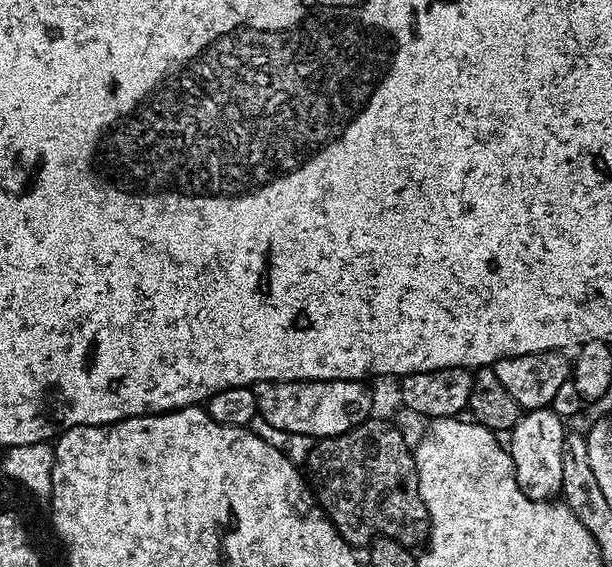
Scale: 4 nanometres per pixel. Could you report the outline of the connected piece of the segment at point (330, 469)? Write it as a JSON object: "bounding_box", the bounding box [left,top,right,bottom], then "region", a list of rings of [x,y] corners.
{"bounding_box":[306,420,426,549],"region":[[[366,420],[337,436],[317,439],[315,443],[318,450],[314,450],[314,456],[306,456],[309,480],[307,483],[310,488],[310,483],[312,483],[312,488],[316,491],[317,496],[315,499],[322,509],[323,515],[328,517],[331,527],[347,544],[364,546],[377,534],[383,533],[385,536],[394,538],[405,548],[415,549],[415,544],[423,545],[426,540],[424,529],[426,513],[422,507],[419,493],[414,491],[418,486],[415,457],[408,454],[404,464],[372,464],[378,456],[376,452],[370,452],[370,434],[364,438],[360,436],[360,432],[364,428],[366,428]]]}

